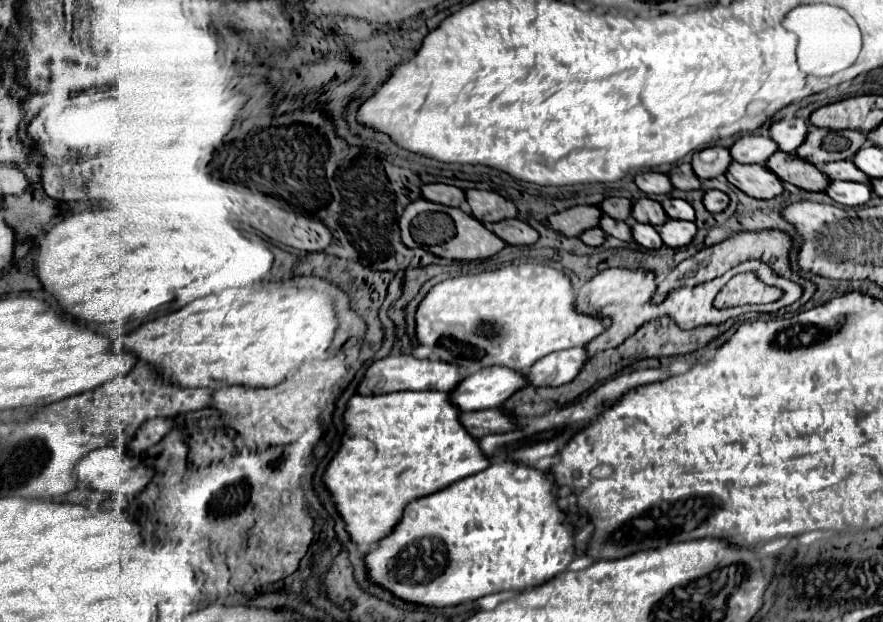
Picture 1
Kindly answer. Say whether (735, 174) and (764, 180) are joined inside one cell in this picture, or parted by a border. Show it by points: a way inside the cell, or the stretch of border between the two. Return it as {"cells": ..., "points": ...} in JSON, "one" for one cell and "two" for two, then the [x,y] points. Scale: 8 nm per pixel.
{"cells":"one","points":[[740,174]]}

